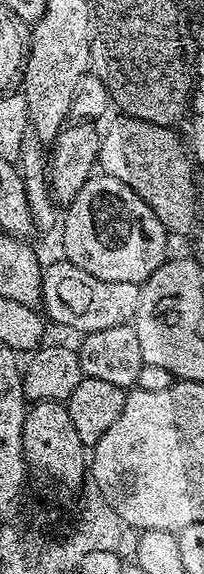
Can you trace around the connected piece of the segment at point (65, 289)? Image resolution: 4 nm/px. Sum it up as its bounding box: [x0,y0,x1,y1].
[40,259,141,335]

